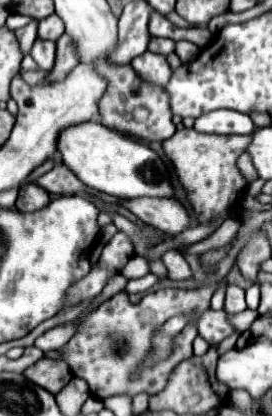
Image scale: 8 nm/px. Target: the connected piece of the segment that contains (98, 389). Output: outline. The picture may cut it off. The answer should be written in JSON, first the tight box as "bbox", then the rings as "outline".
{"bbox":[61,287,215,399],"outline":[[[201,287],[195,291],[183,289],[159,289],[157,293],[147,293],[139,303],[131,303],[127,293],[117,293],[97,311],[93,311],[85,323],[77,329],[73,339],[67,347],[61,349],[63,359],[69,363],[73,375],[85,379],[89,383],[89,391],[97,399],[107,399],[113,395],[129,395],[135,397],[137,393],[153,395],[165,387],[173,369],[193,355],[193,339],[197,337],[197,327],[191,323],[187,325],[175,339],[173,355],[151,369],[145,369],[139,379],[131,379],[133,369],[145,359],[151,347],[151,335],[155,327],[163,325],[173,315],[191,315],[191,313],[205,313],[209,309],[209,299],[215,293],[215,287]]]}

